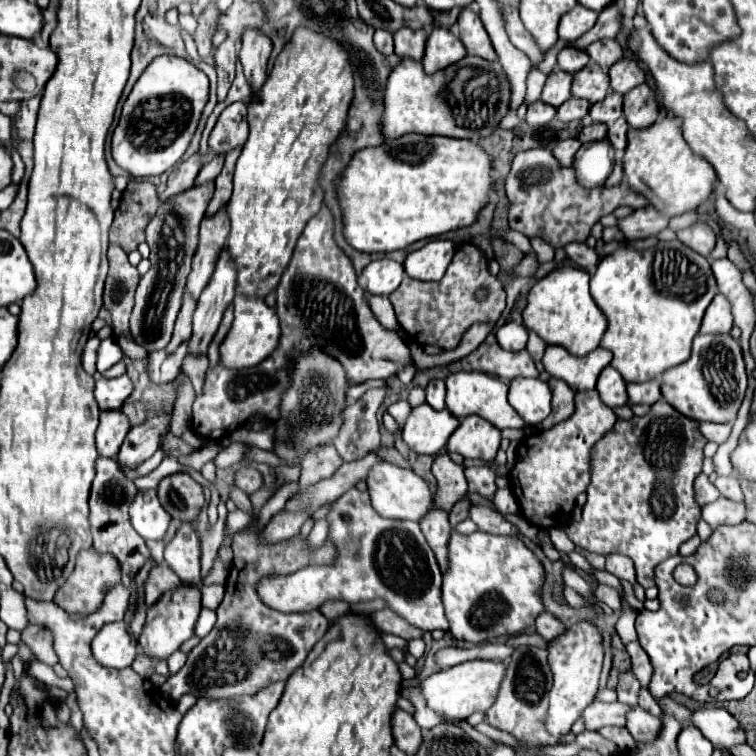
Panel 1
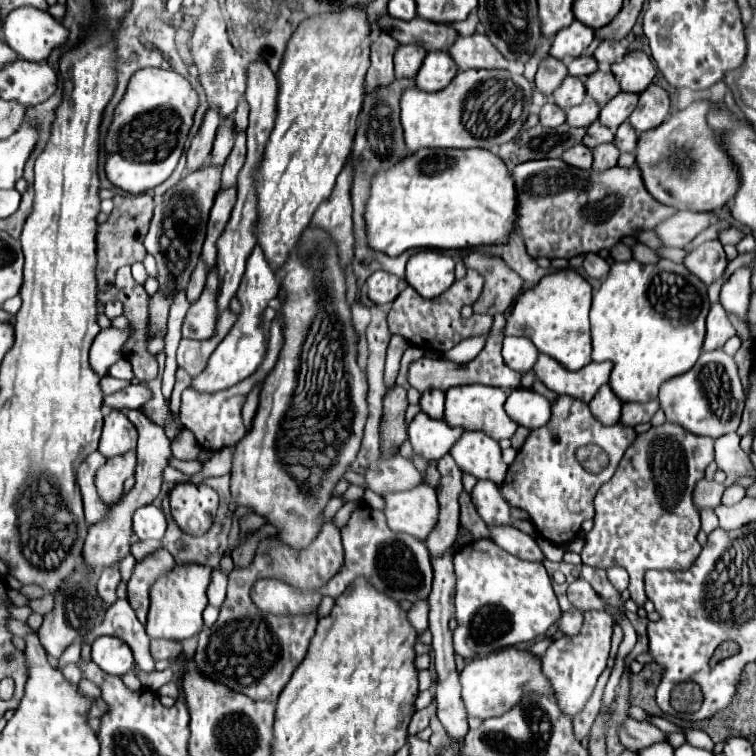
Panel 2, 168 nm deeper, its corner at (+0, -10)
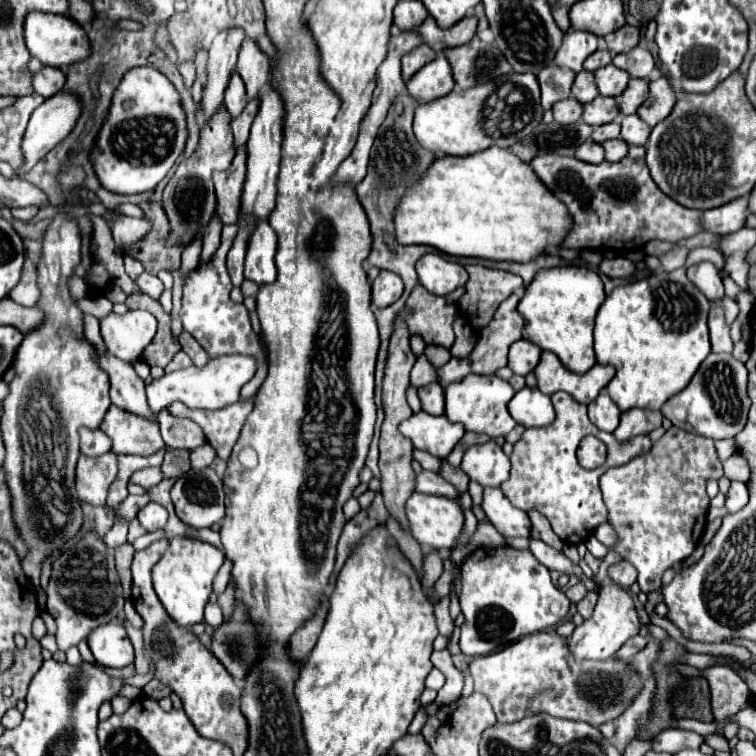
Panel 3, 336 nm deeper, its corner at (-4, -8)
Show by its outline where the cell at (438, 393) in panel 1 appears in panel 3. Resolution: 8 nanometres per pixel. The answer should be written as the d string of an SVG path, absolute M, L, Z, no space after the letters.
M428 384L418 388L418 398L422 402L422 410L434 416L444 414L444 388L440 384Z

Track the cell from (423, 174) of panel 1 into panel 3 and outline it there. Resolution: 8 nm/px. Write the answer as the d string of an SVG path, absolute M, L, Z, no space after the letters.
M492 146L488 150L482 150L478 154L464 156L464 158L458 158L458 156L438 158L430 166L430 172L426 172L426 176L422 176L422 180L418 184L414 184L414 188L410 188L410 192L406 192L406 196L402 196L398 212L396 212L396 236L398 236L400 244L426 244L426 246L432 246L450 256L466 256L466 258L482 258L482 260L498 260L498 262L520 262L520 264L526 264L526 262L538 258L540 254L546 252L548 246L560 248L564 238L568 236L572 224L574 224L574 220L572 220L566 204L562 204L562 200L558 200L546 186L542 186L542 180L532 172L532 166L528 162L522 162L514 152L502 150L498 146Z

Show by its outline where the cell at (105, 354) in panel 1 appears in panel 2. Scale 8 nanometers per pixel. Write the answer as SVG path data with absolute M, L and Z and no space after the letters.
M120 358L116 364L112 364L112 366L108 368L108 376L120 378L120 380L128 380L128 382L134 378L130 362L128 362L128 360L124 360L124 358Z

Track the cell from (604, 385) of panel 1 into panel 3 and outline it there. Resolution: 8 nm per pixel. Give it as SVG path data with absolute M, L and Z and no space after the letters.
M602 390L600 396L588 404L588 418L592 420L594 426L598 426L604 432L614 432L618 428L620 410L610 400L610 396L608 396L606 390Z

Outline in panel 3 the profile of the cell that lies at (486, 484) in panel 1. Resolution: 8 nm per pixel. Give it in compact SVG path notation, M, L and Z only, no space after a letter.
M486 488L482 508L492 522L492 526L504 536L530 536L530 520L528 514L514 508L510 500L502 494L500 488Z

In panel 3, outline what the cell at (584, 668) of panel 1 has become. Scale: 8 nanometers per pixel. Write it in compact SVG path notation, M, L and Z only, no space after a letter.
M606 584L600 588L598 596L600 598L598 598L598 604L596 604L592 616L588 620L584 620L568 640L568 648L572 650L572 654L578 660L584 660L584 658L606 660L606 658L614 656L628 638L632 638L640 632L640 620L638 620L634 600L624 588L620 588L616 584Z

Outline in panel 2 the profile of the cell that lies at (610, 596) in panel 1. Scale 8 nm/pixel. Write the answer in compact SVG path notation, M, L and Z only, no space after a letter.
M574 580L568 586L568 600L582 612L586 610L606 610L604 600L594 592L594 588L584 580Z

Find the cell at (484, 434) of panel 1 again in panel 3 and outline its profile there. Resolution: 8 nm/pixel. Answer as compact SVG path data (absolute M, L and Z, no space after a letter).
M490 440L480 446L470 446L464 452L460 468L482 488L498 488L504 480L508 480L510 460L502 448Z

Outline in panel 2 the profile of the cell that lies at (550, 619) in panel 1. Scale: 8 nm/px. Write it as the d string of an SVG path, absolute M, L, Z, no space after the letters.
M578 610L564 612L558 620L558 630L564 632L564 636L576 636L580 626L582 626L582 612L578 612Z

